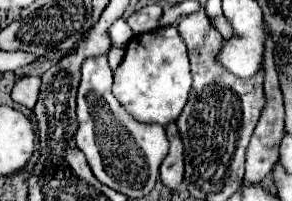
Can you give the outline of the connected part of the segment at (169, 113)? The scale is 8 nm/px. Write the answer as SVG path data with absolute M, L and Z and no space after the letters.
M175 25L131 37L125 47L125 57L113 75L113 95L131 117L135 117L139 123L157 123L167 127L169 123L177 121L179 113L183 111L189 89L191 73L187 47Z

